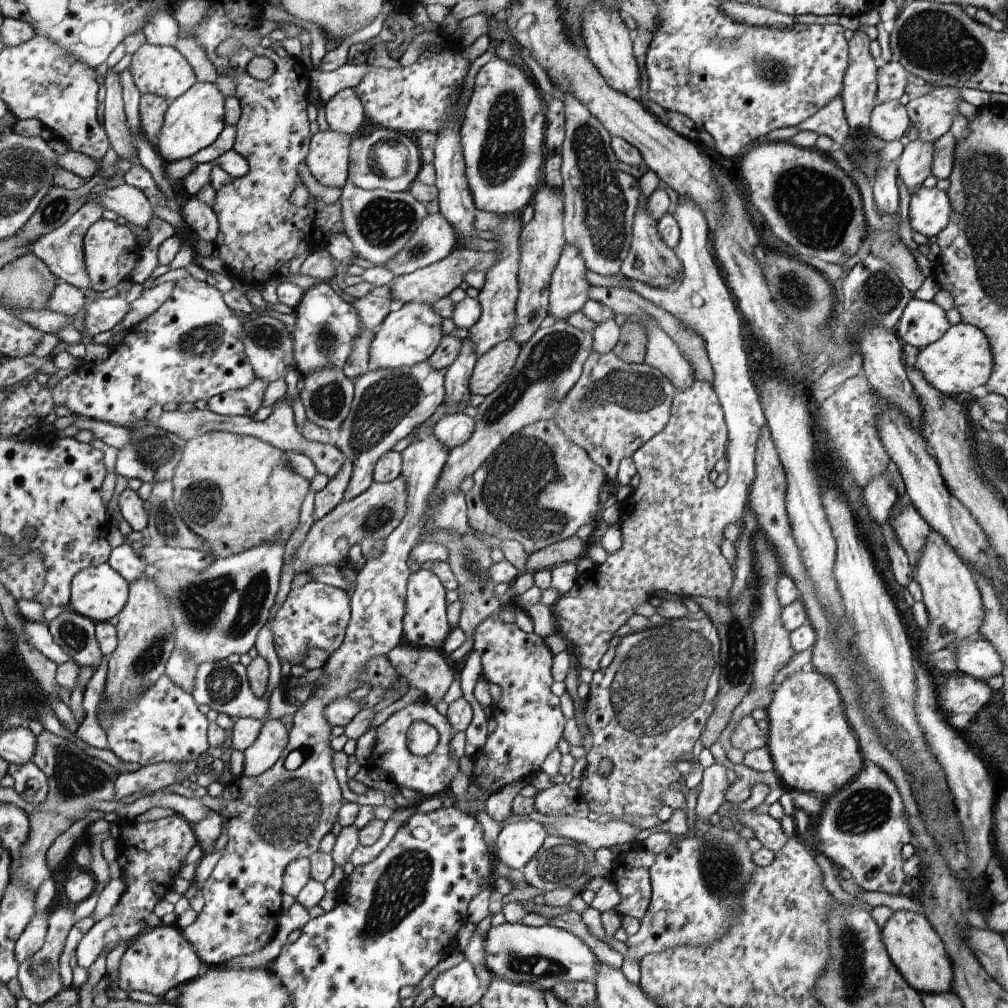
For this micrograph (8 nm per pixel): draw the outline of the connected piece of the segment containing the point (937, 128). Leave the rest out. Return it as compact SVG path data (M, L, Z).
M950 86L936 87L927 96L911 99L906 105L910 129L915 128L918 131L918 139L924 143L938 141L938 138L951 130L952 119L959 113L957 104L961 101L963 99L960 97L959 89Z

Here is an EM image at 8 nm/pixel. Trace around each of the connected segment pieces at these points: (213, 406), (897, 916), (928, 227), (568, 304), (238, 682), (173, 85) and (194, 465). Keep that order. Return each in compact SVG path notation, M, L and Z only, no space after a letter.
M256 378L244 389L233 389L209 401L207 409L215 414L252 417L262 407L264 393L269 384Z
M900 910L893 912L881 930L888 957L906 983L918 993L938 993L951 990L952 966L944 944L922 914Z
M922 187L912 195L908 217L913 232L937 236L949 224L951 207L946 191Z
M566 245L558 267L551 276L551 316L566 321L572 314L582 310L589 300L587 295L591 288L586 279L587 271L578 252L571 245Z
M226 659L202 662L195 673L193 692L195 700L206 710L225 713L234 720L240 717L251 717L261 721L268 717L269 700L254 696L247 680L247 668L241 663L229 664Z
M146 43L132 56L132 63L128 67L133 74L133 80L140 93L160 95L168 102L184 95L197 81L194 72L186 58L176 48L165 45Z
M210 432L184 442L173 475L175 511L197 538L205 541L214 560L226 559L267 541L286 541L299 523L299 509L311 482L287 466L287 454L252 436Z

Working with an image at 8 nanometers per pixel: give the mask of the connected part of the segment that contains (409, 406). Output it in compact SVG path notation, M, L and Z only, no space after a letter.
M427 362L397 370L367 371L353 382L353 402L335 444L342 457L349 459L353 467L343 495L346 501L353 500L373 484L373 471L380 456L393 451L398 441L428 421L443 402L446 369L433 370Z

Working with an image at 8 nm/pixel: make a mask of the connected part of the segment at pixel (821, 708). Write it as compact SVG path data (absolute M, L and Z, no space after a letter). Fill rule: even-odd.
M815 669L790 674L773 692L766 710L770 725L766 748L785 788L830 798L861 772L864 759L858 736L845 716L841 695L828 676Z

